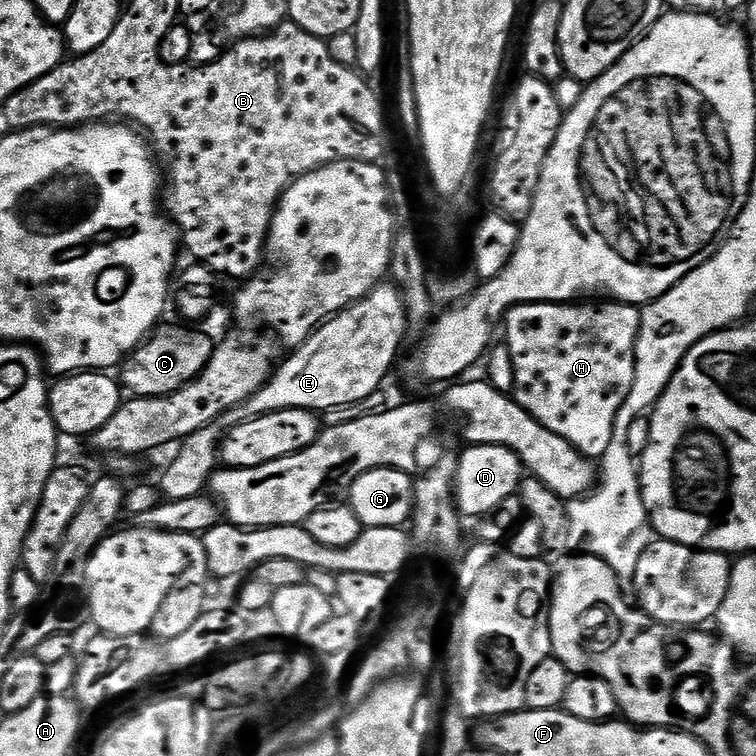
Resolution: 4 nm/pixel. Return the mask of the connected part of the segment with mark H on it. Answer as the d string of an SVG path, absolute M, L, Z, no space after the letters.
M561 302L558 304L516 304L502 321L503 339L514 362L514 399L546 430L566 438L589 458L606 454L614 434L614 422L636 373L636 339L640 329L641 309L619 302Z

